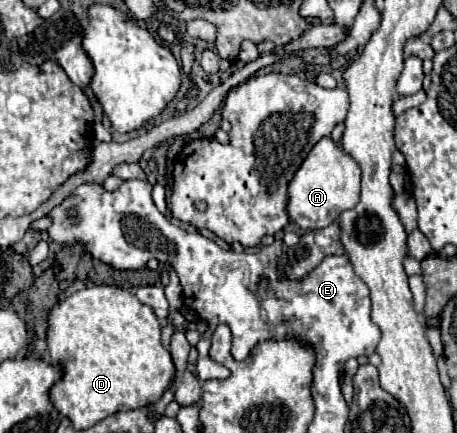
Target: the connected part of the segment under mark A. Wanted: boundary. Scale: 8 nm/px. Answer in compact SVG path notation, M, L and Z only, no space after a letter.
M323 137L307 155L299 171L295 173L293 181L289 183L289 217L305 231L327 227L339 219L341 211L353 209L359 203L359 181L361 171L359 165L349 157L341 143L333 141L331 137Z

